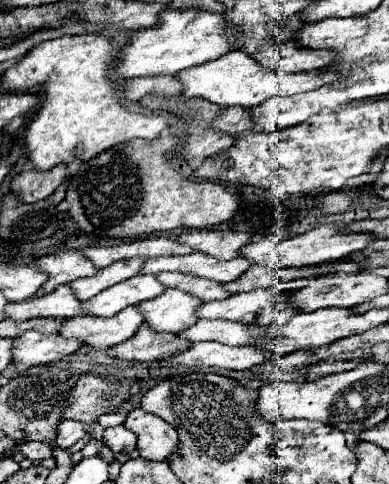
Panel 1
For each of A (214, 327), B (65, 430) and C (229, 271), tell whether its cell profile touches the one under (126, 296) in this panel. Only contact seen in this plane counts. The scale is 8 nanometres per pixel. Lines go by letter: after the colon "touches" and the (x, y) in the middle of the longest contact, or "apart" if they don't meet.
A: apart
B: apart
C: touches (148, 273)

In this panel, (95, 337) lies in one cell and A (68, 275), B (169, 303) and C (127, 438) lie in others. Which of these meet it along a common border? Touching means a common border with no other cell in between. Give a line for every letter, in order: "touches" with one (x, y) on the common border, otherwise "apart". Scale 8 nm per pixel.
A: apart
B: touches (141, 311)
C: apart

